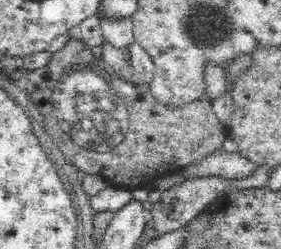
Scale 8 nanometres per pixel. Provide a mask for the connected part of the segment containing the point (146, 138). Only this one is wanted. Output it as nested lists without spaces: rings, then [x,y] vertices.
[[[77,33],[63,48],[51,54],[47,66],[29,71],[27,84],[28,98],[37,106],[37,112],[42,114],[47,134],[62,143],[60,151],[66,162],[71,159],[71,163],[84,173],[100,174],[124,188],[137,187],[141,181],[145,181],[143,174],[149,174],[148,170],[151,180],[157,180],[167,172],[179,172],[181,166],[186,167],[198,163],[209,154],[217,154],[223,150],[223,141],[227,138],[207,97],[175,108],[163,105],[153,97],[149,87],[139,87],[133,81],[119,77],[102,57],[95,57],[91,46],[87,46]]]

